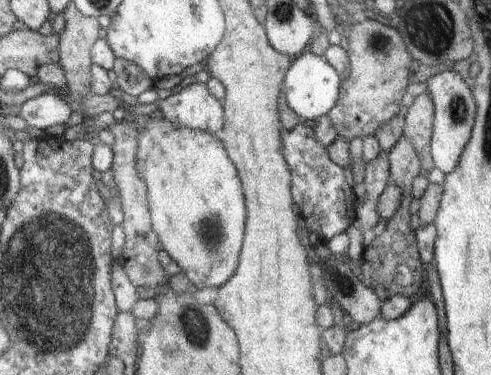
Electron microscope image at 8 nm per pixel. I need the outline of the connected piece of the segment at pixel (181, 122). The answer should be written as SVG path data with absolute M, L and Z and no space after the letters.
M193 82L184 84L159 103L158 114L177 126L187 126L191 130L211 132L216 135L224 124L222 102L217 100L207 84Z

